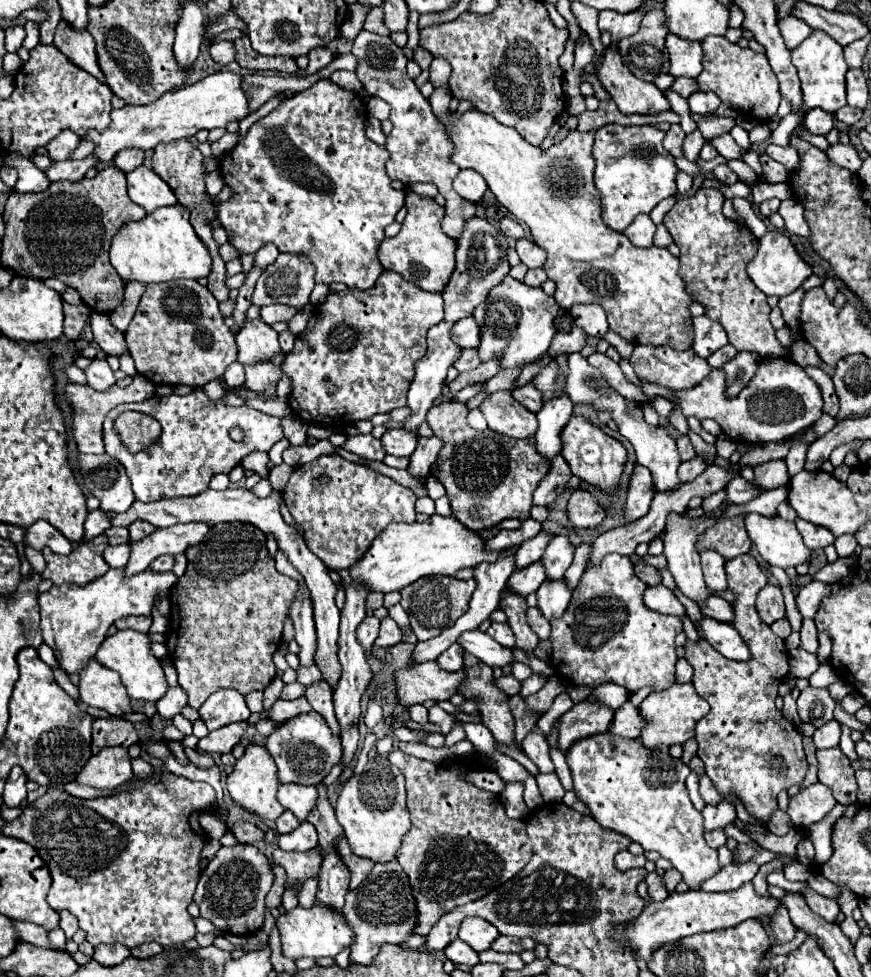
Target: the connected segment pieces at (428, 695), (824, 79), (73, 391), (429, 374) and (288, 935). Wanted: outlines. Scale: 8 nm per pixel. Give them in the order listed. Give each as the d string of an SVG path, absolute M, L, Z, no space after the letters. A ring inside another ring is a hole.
M423 662L419 666L409 666L393 674L397 684L397 704L409 708L413 704L423 704L425 700L449 700L465 672L445 672L437 662Z
M815 30L807 40L803 40L803 44L799 44L799 48L791 50L791 62L797 68L797 74L801 80L803 102L801 102L799 110L793 110L785 118L781 118L777 130L771 132L771 142L779 144L779 146L789 144L789 134L795 130L795 126L801 124L803 116L811 108L821 108L825 112L837 112L839 108L843 108L847 104L847 100L845 100L845 72L849 70L849 66L843 58L843 46L837 40L827 36L825 32Z
M143 376L133 378L131 386L127 386L127 388L111 386L105 392L97 392L91 386L79 386L79 384L75 384L75 388L73 388L73 384L69 384L69 386L71 388L67 388L67 398L73 404L73 428L75 428L73 436L75 436L79 450L87 452L87 454L103 454L105 452L105 448L103 448L103 418L107 416L109 410L113 410L115 406L119 406L123 402L141 402L141 400L155 396L155 384L151 384L151 380L147 380Z
M445 320L433 328L429 328L427 332L427 352L421 360L417 360L415 364L415 378L411 382L411 388L409 388L409 394L407 394L407 406L413 410L413 414L405 420L405 430L413 432L417 430L417 426L425 420L425 414L427 410L431 408L433 400L437 396L441 396L441 390L445 386L445 378L447 378L447 370L455 364L455 360L459 358L459 348L457 344L451 340L451 328L453 324L447 324Z
M315 900L315 904L311 908L297 906L293 910L287 910L285 914L281 914L277 918L277 928L279 928L279 936L281 936L281 944L283 944L283 954L291 960L297 960L303 956L309 956L309 958L331 956L333 958L353 940L351 926L347 924L343 912L335 910L331 906L319 904L319 900Z

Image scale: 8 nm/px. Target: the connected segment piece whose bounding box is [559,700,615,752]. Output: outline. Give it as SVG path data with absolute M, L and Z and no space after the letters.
M583 700L575 704L559 720L559 748L565 752L573 742L609 730L613 714L615 710L601 702Z

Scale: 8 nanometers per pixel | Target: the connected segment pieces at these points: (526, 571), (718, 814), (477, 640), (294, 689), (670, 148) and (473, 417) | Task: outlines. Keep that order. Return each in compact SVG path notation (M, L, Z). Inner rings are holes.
M535 562L535 564L527 566L527 568L515 570L515 572L511 574L507 586L509 586L511 590L519 592L521 596L527 596L527 594L535 592L535 590L541 586L543 580L545 580L545 576L543 576L543 564Z
M721 800L715 806L705 806L703 808L703 818L705 818L705 830L715 830L715 828L725 828L727 824L731 824L737 816L735 816L735 806L727 800Z
M481 630L463 632L463 636L459 636L457 644L459 644L465 652L477 656L481 662L485 662L485 664L489 664L489 666L493 666L493 668L495 668L495 666L503 668L503 664L499 664L499 656L503 656L503 652L511 652L509 648L503 648L501 644L497 644L491 636L487 636L487 634L481 632Z
M293 682L293 684L287 684L287 686L283 688L283 692L279 694L279 698L281 698L281 700L295 700L295 698L303 696L303 690L305 690L303 684Z
M673 124L673 126L669 128L669 132L667 132L667 136L665 136L663 140L663 146L667 148L667 151L674 158L684 157L683 151L681 150L681 144L683 144L685 136L686 134L679 128L679 124Z
M481 408L471 410L469 416L467 416L467 420L469 420L469 424L471 424L473 428L477 428L477 430L485 430L485 428L487 428L487 422L485 422L485 416L483 416Z

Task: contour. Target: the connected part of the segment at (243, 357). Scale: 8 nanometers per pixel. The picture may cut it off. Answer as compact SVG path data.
M261 320L247 322L239 334L237 334L237 346L239 346L239 362L245 366L257 364L257 362L269 362L273 356L283 354L277 332L267 326Z

